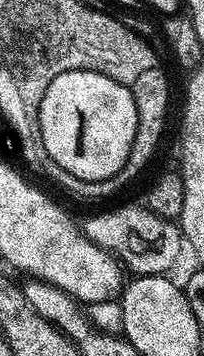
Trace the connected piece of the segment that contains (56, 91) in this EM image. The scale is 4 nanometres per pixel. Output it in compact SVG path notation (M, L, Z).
M72 70L68 73L62 73L59 77L53 78L51 85L44 89L42 99L36 104L36 131L42 142L42 151L45 155L52 158L52 162L56 162L56 166L60 166L68 174L72 174L75 180L87 180L88 182L100 182L107 180L116 175L128 162L130 151L132 150L132 142L136 138L136 102L134 101L133 91L127 85L116 82L112 78L108 78L99 72L89 72L88 70Z

